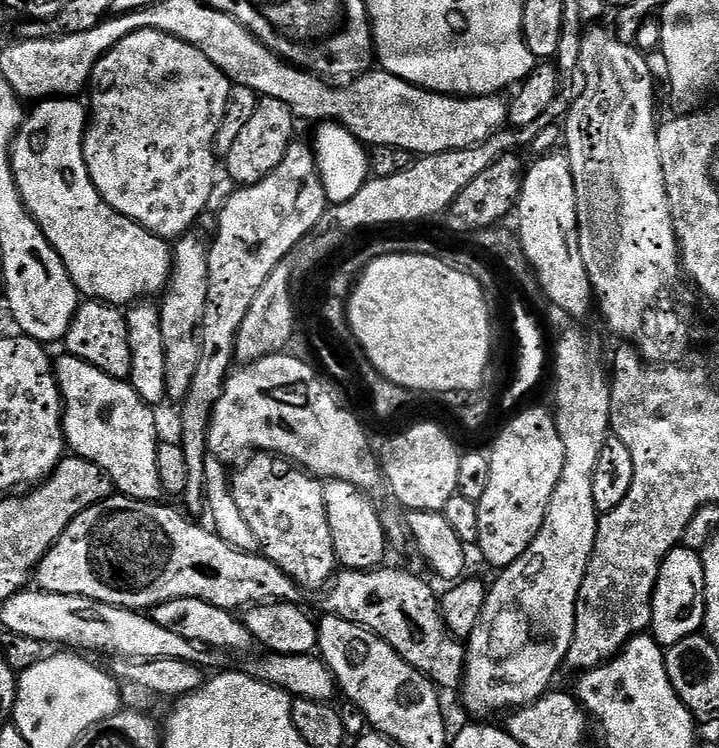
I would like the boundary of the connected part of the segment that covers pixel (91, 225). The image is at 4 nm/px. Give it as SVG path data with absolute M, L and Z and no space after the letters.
M76 98L41 100L27 113L24 124L12 137L12 173L25 208L38 222L44 237L62 258L81 297L102 300L105 304L131 306L145 298L156 298L172 277L172 248L169 241L155 236L136 220L126 218L98 194L84 161L84 130L89 109Z

